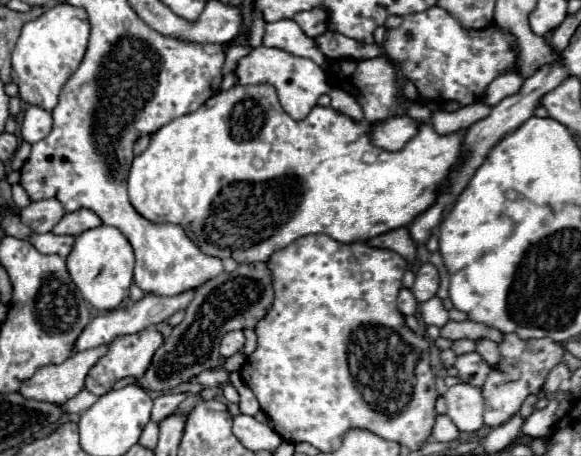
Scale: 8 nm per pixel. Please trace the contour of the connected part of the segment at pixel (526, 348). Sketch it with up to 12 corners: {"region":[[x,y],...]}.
{"region":[[503,334],[481,392],[499,426],[537,394],[565,348]]}

